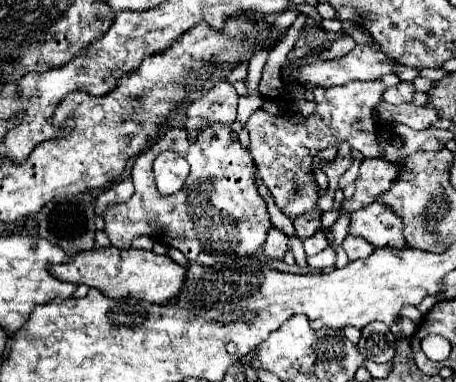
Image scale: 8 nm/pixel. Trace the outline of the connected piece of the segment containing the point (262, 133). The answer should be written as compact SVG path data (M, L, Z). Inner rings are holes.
M379 78L377 82L347 82L343 86L313 86L311 94L315 96L315 110L313 114L309 114L307 118L303 118L303 122L289 122L283 116L273 116L265 110L253 112L249 122L247 122L247 130L251 136L249 142L249 152L257 164L257 172L263 180L263 184L269 188L277 208L291 220L295 220L297 216L303 216L305 212L311 212L317 208L319 202L319 184L315 180L315 170L313 170L313 162L315 156L319 152L323 152L329 146L339 146L341 142L349 142L353 150L363 152L363 156L383 156L383 150L379 150L377 140L375 140L375 120L373 120L373 110L377 106L377 102L381 102L381 94L395 86L399 82L399 78Z

